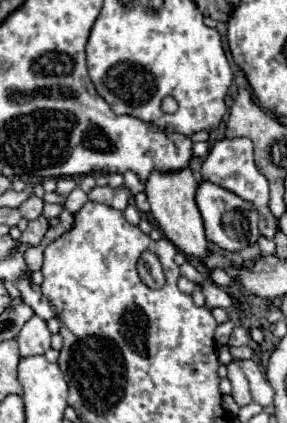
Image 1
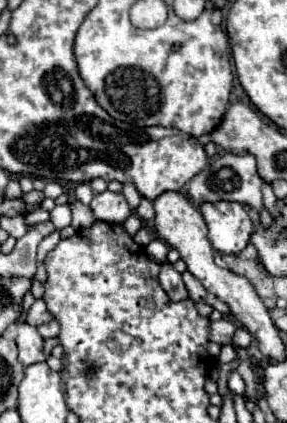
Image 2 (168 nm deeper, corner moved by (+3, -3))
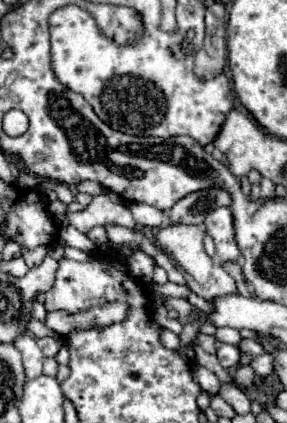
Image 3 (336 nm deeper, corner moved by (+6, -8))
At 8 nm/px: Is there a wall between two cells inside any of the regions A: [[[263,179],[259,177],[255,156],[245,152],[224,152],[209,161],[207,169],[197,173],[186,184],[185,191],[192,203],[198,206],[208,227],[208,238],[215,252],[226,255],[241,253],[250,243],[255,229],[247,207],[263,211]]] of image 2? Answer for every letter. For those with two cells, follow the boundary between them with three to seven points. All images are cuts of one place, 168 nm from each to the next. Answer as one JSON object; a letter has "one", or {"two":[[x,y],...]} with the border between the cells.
{"A":{"two":[[198,206],[206,201],[231,200],[240,202],[246,207]]}}

